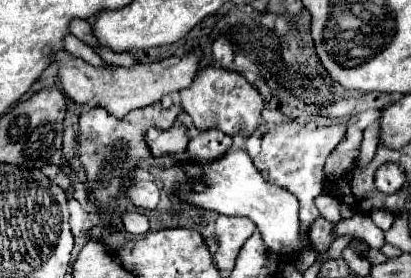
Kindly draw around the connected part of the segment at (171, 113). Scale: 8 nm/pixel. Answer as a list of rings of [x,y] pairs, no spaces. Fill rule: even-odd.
[[[176,101],[176,105],[172,105],[170,109],[162,109],[160,103],[136,109],[132,113],[128,113],[124,119],[116,119],[112,117],[106,109],[102,107],[92,107],[86,113],[80,115],[78,121],[78,157],[80,163],[86,171],[86,187],[90,193],[90,201],[104,211],[104,215],[110,213],[110,209],[114,209],[118,205],[118,197],[124,189],[132,187],[132,179],[130,173],[136,169],[136,161],[148,161],[150,165],[156,167],[172,167],[176,163],[176,159],[172,155],[164,155],[164,157],[154,157],[152,151],[146,145],[144,133],[150,127],[162,127],[162,129],[170,129],[170,125],[176,121],[176,115],[180,111],[180,101]]]

